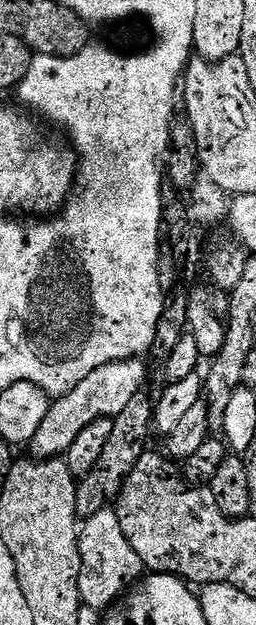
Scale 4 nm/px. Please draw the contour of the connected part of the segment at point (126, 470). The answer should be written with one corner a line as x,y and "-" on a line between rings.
145,392
136,394
132,399
132,403
128,403
128,407
124,407
124,411
120,411
117,417
113,418
110,427
110,439
104,455
94,464
90,472
81,478
78,486
79,514
96,513
114,503
112,501
117,502
125,481
132,473
132,469
136,467
142,453
151,444
149,443
150,432
153,434
156,429
154,423
156,405
153,400
149,401
146,396

